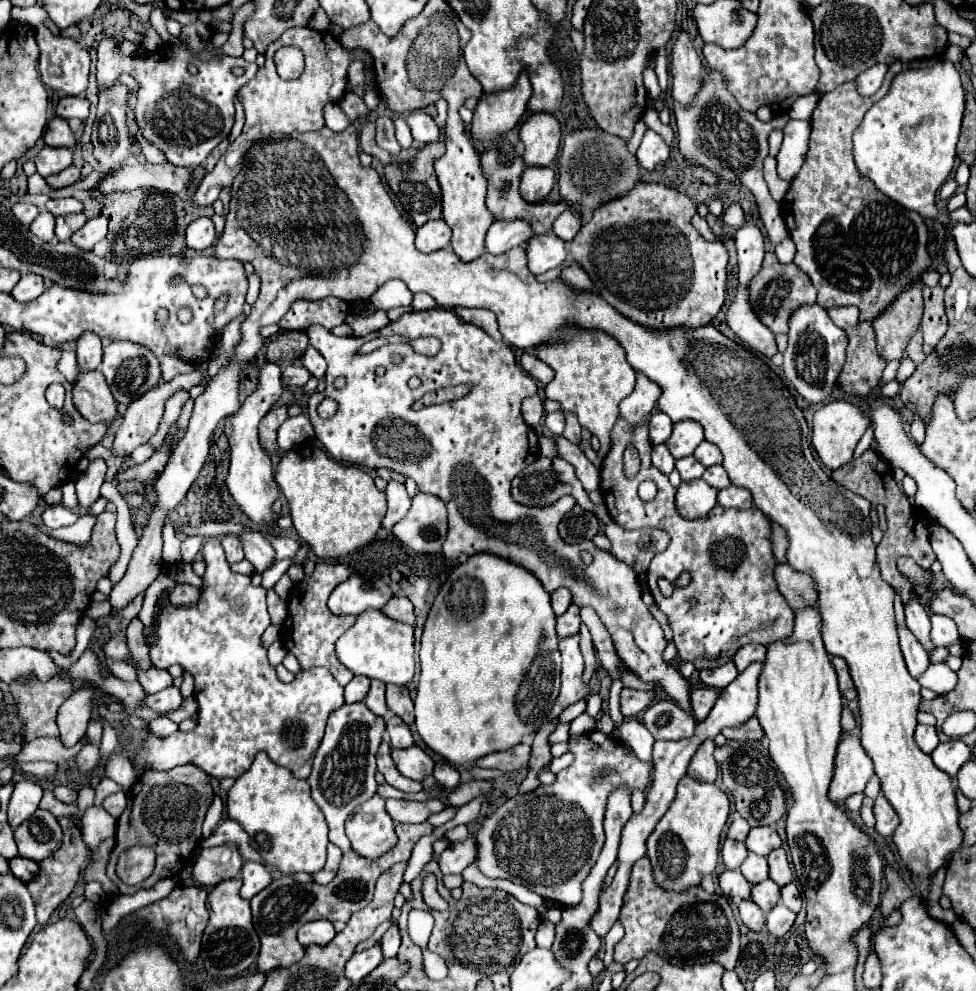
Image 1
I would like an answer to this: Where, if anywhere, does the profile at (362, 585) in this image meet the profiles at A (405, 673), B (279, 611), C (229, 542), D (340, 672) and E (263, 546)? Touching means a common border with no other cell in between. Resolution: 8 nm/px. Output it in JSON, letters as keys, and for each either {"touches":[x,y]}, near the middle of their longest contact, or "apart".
{"A":{"touches":[369,609]},"B":"apart","C":"apart","D":{"touches":[328,598]},"E":"apart"}

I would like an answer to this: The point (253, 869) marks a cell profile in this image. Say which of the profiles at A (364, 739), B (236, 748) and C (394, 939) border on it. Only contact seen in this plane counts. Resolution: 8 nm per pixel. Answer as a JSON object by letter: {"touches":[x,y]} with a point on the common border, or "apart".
{"A":"apart","B":"apart","C":"apart"}

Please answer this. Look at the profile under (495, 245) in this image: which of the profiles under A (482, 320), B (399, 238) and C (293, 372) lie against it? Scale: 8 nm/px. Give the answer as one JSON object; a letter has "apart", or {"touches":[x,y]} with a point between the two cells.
{"A":"apart","B":{"touches":[503,253]},"C":"apart"}

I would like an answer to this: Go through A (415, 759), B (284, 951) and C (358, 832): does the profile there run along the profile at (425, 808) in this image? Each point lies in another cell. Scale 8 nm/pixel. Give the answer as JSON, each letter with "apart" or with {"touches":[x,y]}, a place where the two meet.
{"A":"apart","B":{"touches":[411,823]},"C":{"touches":[388,812]}}

